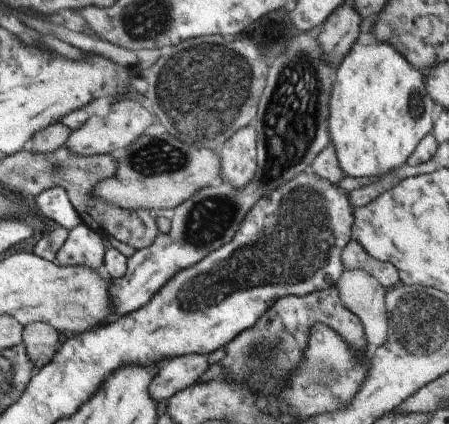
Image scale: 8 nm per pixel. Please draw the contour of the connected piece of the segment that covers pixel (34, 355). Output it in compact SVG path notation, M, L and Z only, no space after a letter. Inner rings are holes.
M34 322L23 325L21 343L27 359L31 361L31 369L36 372L49 363L57 350L59 335L51 325L44 322Z

